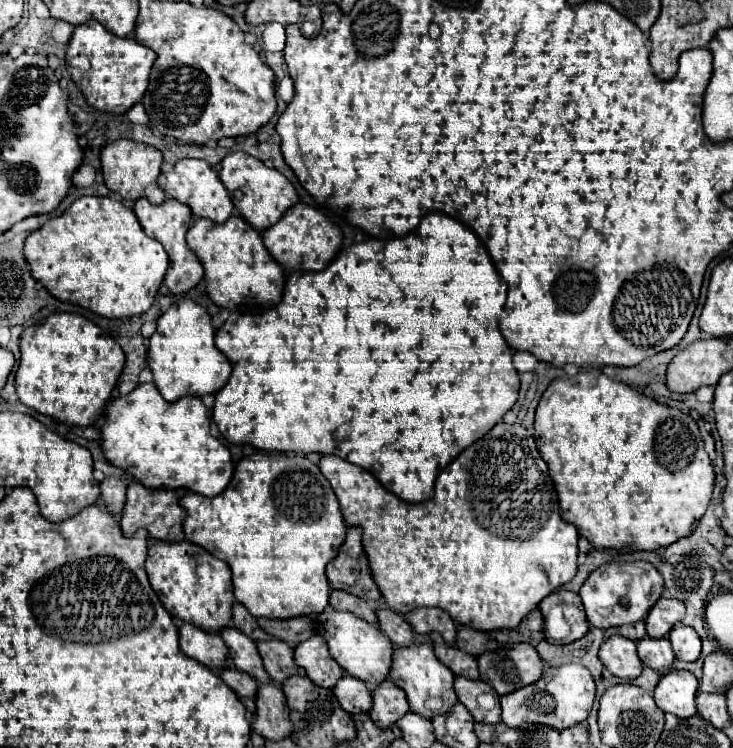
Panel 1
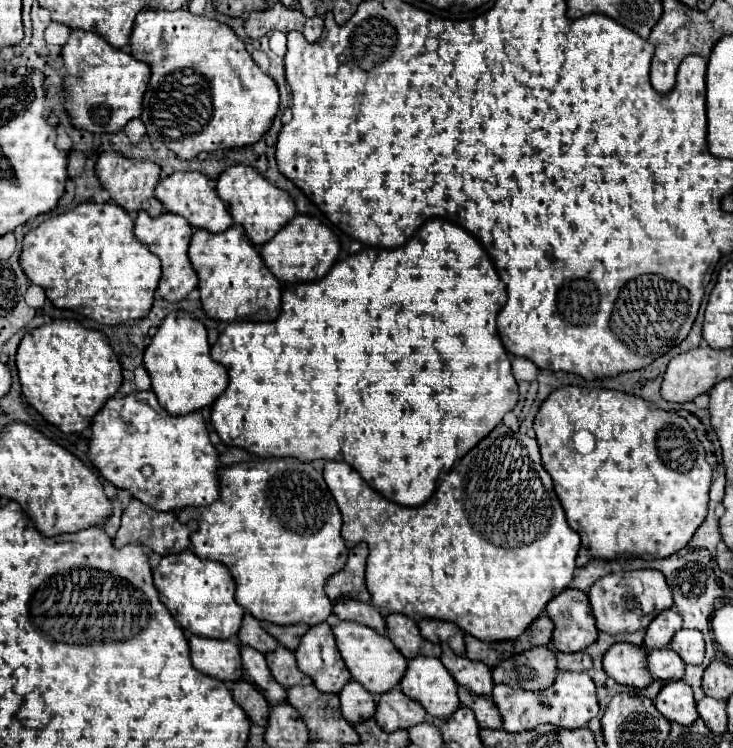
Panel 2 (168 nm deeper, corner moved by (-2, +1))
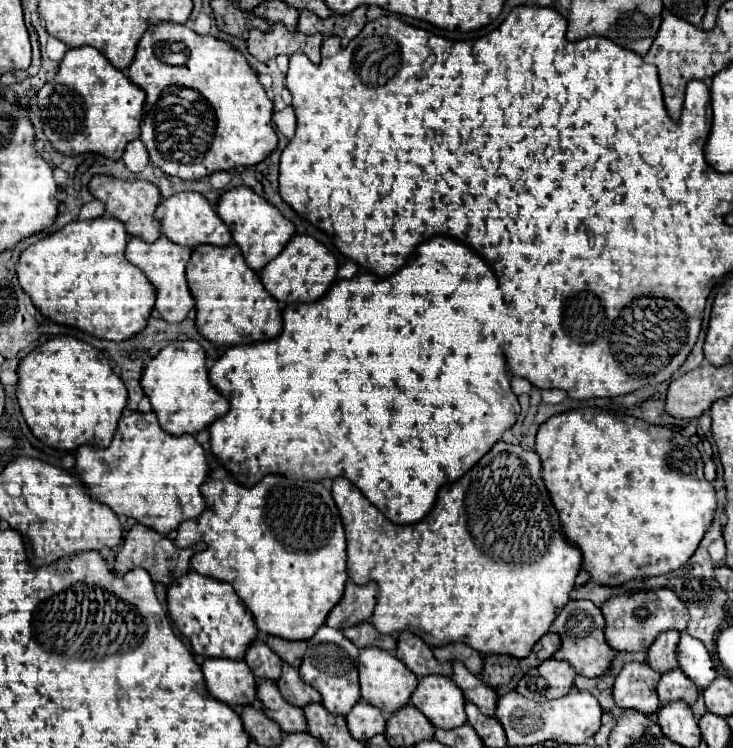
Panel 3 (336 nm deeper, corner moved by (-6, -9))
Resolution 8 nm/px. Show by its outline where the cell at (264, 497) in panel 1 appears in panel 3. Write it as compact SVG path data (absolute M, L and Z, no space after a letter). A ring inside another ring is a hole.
M265 476L261 482L257 482L253 488L243 488L241 484L237 484L233 478L223 478L223 480L207 480L205 484L201 484L201 494L207 502L205 512L197 518L197 520L189 520L185 524L179 526L179 532L191 530L201 534L201 540L207 544L207 548L203 552L197 552L191 558L191 568L195 572L201 572L207 578L215 578L221 582L229 582L237 596L243 600L243 604L249 608L249 612L255 618L255 624L261 632L271 634L271 636L279 636L285 640L309 640L327 620L329 610L341 600L343 590L345 590L345 582L347 582L347 554L346 554L346 537L343 532L343 524L339 520L339 510L331 498L331 492L321 484L321 482L303 482L303 480L289 480L283 476Z

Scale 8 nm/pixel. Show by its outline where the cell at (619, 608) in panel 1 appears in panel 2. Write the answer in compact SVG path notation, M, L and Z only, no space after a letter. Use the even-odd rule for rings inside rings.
M631 570L631 572L613 572L599 578L589 590L589 602L593 608L597 628L607 634L617 634L617 632L645 630L661 610L673 606L673 596L661 572Z

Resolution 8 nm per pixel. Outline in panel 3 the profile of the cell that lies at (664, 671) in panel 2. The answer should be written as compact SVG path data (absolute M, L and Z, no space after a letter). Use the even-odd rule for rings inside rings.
M679 668L671 670L667 674L661 676L659 686L657 686L657 694L661 704L669 704L675 700L685 700L687 706L693 706L697 702L699 690L693 684L693 680L689 680Z

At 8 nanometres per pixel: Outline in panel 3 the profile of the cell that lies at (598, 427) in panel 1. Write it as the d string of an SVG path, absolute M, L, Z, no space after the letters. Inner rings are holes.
M585 407L583 410L571 410L571 412L563 412L557 414L553 418L549 418L545 424L541 424L539 432L537 432L537 444L535 444L535 452L541 458L541 478L551 494L553 506L559 514L565 538L569 542L573 542L575 546L581 548L583 554L583 568L589 572L591 580L601 584L601 586L621 586L633 578L647 578L647 576L661 576L667 572L673 572L677 568L681 568L683 564L687 564L687 560L693 556L693 552L697 550L703 534L709 530L715 508L717 508L717 498L715 498L715 490L713 484L705 480L703 476L703 460L699 450L687 442L681 434L675 434L671 428L665 426L649 426L643 420L637 420L633 416L623 416L617 418L613 414L607 414L596 407Z

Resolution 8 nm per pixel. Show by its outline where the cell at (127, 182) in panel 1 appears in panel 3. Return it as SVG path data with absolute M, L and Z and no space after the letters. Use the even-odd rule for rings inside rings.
M95 176L89 182L89 192L105 204L105 212L109 216L113 216L125 224L125 230L131 236L139 236L145 242L155 242L161 236L159 226L153 220L155 208L161 202L159 188L155 184L145 182L145 180L133 180L131 182L131 180L117 180L117 178L109 178L109 176Z

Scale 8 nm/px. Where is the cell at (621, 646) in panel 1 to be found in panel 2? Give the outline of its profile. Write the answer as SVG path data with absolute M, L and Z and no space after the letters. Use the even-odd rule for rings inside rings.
M629 642L613 644L603 656L603 668L607 676L611 676L619 684L645 688L651 680L645 650Z

